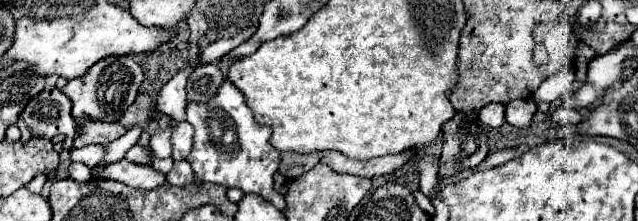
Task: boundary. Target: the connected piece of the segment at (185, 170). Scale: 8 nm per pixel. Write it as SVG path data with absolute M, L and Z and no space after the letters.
M181 159L181 161L175 161L173 169L167 173L167 181L171 185L183 187L183 185L189 185L195 181L195 173L191 171L191 165L185 159Z

